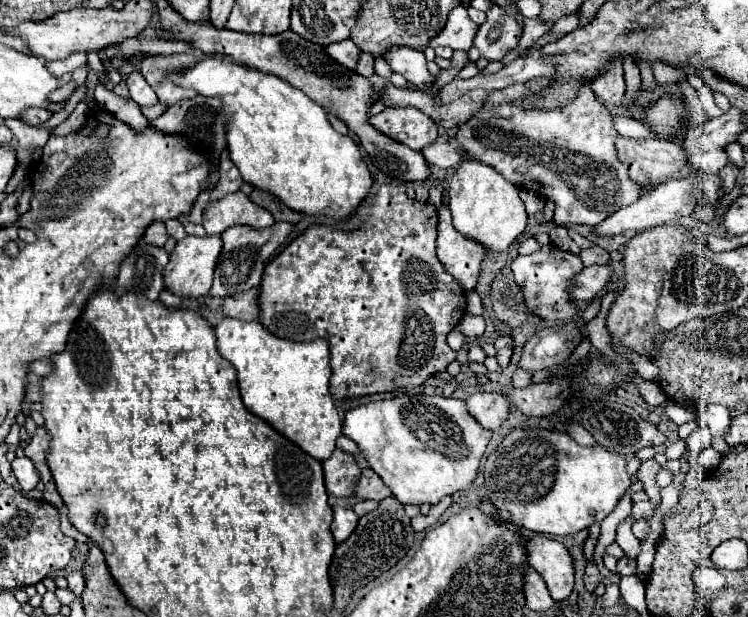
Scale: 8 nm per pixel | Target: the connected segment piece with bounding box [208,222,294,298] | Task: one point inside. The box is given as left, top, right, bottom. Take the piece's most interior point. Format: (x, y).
(245, 252)

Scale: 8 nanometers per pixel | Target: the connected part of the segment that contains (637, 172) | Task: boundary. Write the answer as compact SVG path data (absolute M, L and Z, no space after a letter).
M620 136L616 144L620 160L630 168L630 178L640 186L672 180L684 162L682 146L668 140L652 138L640 142Z

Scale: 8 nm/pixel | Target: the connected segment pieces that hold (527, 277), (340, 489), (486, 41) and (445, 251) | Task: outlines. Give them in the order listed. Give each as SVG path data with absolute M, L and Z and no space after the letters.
M554 244L542 246L534 254L516 256L512 260L514 280L524 294L524 304L526 304L528 312L532 312L534 316L548 320L548 322L570 320L578 312L576 302L570 298L570 282L572 282L574 274L578 274L578 270L582 270L582 268L584 268L584 264L582 264L580 256L564 252L564 250L556 248Z
M336 448L332 456L322 462L322 466L324 466L326 490L330 494L340 496L340 498L354 496L354 488L362 470L358 468L356 460L350 454Z
M494 2L486 12L486 22L474 36L474 46L488 60L502 60L510 50L518 46L522 32L524 16L520 12L510 14Z
M442 206L438 216L438 258L446 272L450 272L454 280L468 292L476 286L480 262L486 250L482 244L458 234L458 230L452 226L448 206Z

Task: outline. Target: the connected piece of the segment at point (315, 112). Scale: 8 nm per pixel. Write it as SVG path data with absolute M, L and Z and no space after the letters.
M210 54L204 56L194 68L170 76L182 88L194 88L202 96L218 96L224 102L224 116L228 118L228 148L230 158L238 166L244 182L278 196L280 202L302 214L324 214L334 220L346 220L364 202L372 188L372 176L358 150L358 144L348 134L338 134L328 118L326 110L312 102L302 90L288 86L278 76L268 76L248 66L234 64L232 58Z

